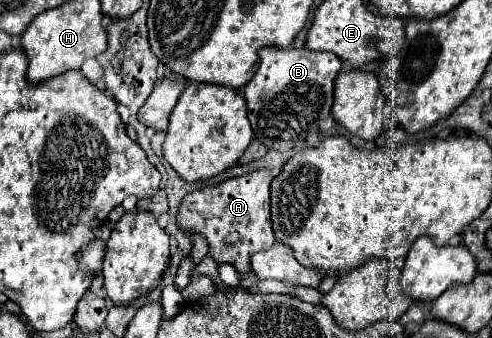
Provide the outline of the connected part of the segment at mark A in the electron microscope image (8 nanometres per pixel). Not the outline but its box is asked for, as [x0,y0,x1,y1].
[177,168,275,276]

